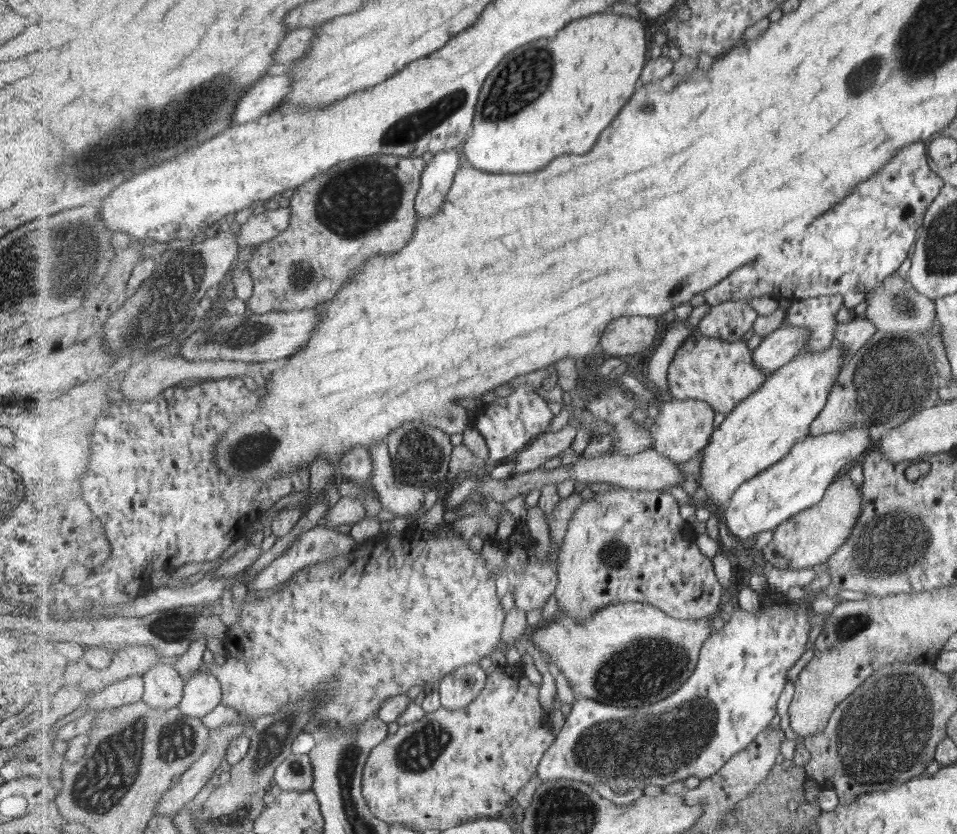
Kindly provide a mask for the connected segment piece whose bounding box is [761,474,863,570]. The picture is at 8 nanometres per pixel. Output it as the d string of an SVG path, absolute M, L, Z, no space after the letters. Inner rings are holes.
M847 474L831 483L823 500L805 509L773 531L772 540L761 551L761 560L781 569L809 568L829 560L853 534L863 514L863 491Z

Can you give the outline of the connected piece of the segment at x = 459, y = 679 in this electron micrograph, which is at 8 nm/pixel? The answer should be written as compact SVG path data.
M469 664L455 669L451 674L440 680L440 697L444 710L461 711L468 707L485 689L489 679L488 671L482 670L478 664Z

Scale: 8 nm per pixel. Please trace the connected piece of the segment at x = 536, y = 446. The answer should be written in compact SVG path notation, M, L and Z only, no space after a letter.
M565 426L556 432L545 432L518 454L512 476L520 478L523 474L554 463L565 448L571 448L576 437L576 428Z

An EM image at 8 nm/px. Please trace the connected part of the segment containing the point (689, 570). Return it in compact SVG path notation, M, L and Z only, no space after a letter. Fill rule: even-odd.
M612 485L607 491L595 492L593 498L581 503L581 505L573 513L568 529L563 539L562 548L559 553L558 559L558 571L559 571L559 584L556 590L556 600L558 601L559 612L558 615L571 616L575 622L585 622L589 620L591 616L595 616L595 612L599 612L601 608L607 608L611 604L619 603L649 603L656 607L662 608L669 616L676 619L703 619L705 617L711 618L711 614L717 612L719 608L719 602L721 602L721 596L723 596L724 590L715 576L715 570L713 570L713 562L711 558L701 554L701 550L697 546L691 546L691 540L693 540L693 530L691 530L691 524L685 522L685 532L683 532L683 518L679 514L679 504L677 504L677 498L664 491L641 491L631 488L617 488L617 485Z

